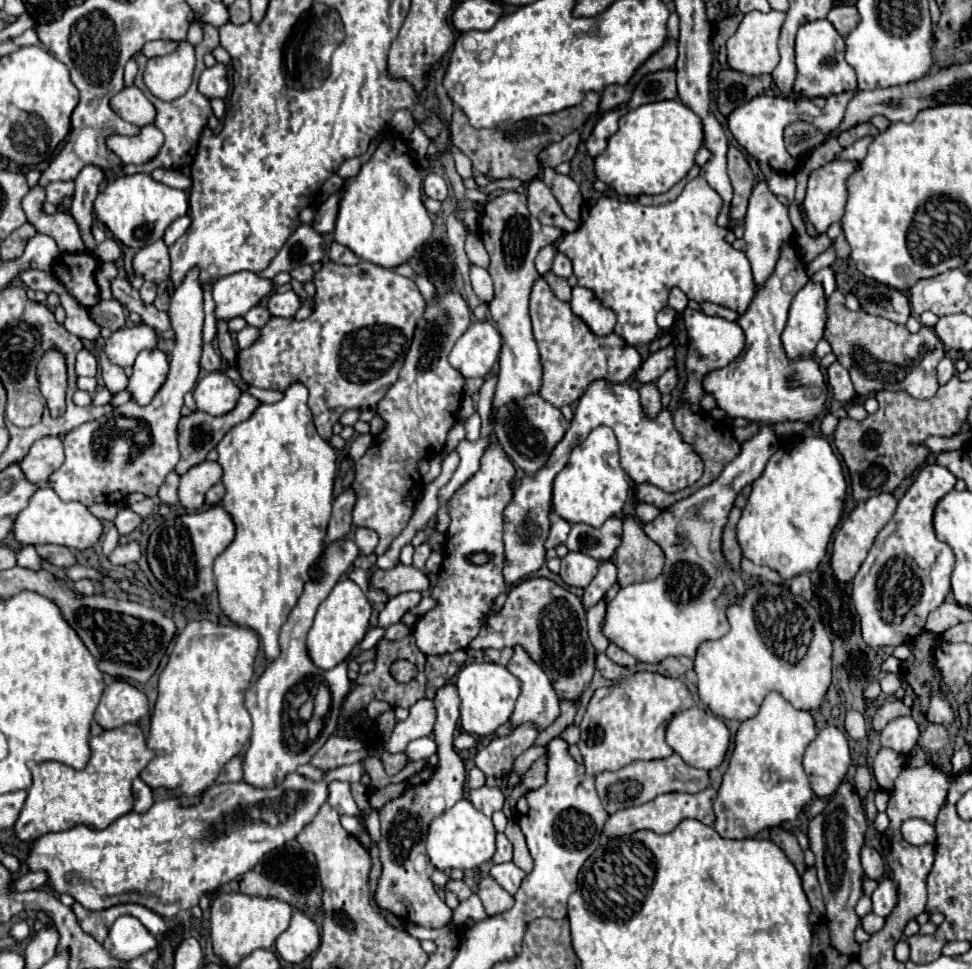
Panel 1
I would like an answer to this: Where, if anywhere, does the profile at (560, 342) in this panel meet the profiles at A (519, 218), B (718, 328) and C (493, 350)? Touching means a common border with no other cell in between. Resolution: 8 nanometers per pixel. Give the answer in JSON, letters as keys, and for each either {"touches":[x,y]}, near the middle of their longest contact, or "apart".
{"A":{"touches":[533,335]},"B":"apart","C":"apart"}

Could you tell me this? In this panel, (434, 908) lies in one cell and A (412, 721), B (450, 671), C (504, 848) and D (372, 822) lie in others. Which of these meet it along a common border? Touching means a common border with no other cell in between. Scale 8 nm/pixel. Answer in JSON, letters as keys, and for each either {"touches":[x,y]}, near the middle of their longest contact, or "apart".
{"A":{"touches":[435,716]},"B":{"touches":[439,688]},"C":"apart","D":{"touches":[379,825]}}

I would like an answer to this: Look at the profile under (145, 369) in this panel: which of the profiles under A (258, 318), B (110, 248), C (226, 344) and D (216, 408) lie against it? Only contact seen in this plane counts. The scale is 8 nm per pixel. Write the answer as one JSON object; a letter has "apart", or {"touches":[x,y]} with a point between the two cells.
{"A":"apart","B":"apart","C":"apart","D":"apart"}

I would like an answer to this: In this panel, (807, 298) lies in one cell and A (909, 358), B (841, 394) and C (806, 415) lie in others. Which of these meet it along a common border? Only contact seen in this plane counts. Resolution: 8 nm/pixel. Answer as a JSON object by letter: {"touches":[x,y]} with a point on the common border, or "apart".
{"A":{"touches":[825,318]},"B":"apart","C":{"touches":[785,326]}}

